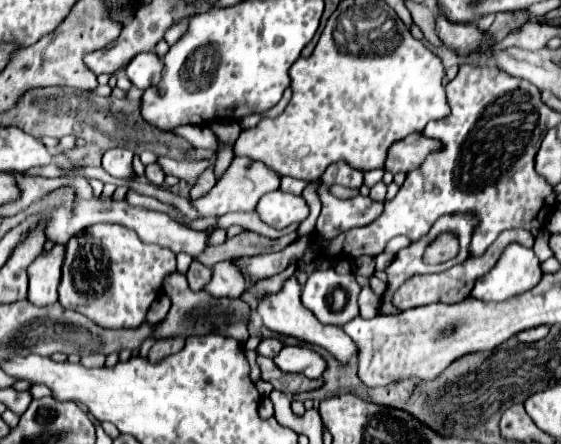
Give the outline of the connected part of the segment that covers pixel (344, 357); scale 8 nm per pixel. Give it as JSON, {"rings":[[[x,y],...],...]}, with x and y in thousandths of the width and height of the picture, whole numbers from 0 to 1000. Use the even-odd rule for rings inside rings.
{"rings":[[[520,622],[506,649],[496,658],[496,662],[485,662],[485,667],[474,667],[456,703],[467,712],[471,721],[471,734],[481,739],[485,748],[499,752],[499,757],[520,757],[520,761],[531,761],[531,766],[542,766],[549,775],[560,775],[560,779],[570,779],[578,788],[588,793],[592,806],[599,806],[606,815],[606,824],[620,824],[627,815],[638,811],[638,779],[627,761],[620,761],[606,734],[588,734],[588,730],[574,730],[538,680],[535,680],[535,644],[528,635],[528,626]]]}

